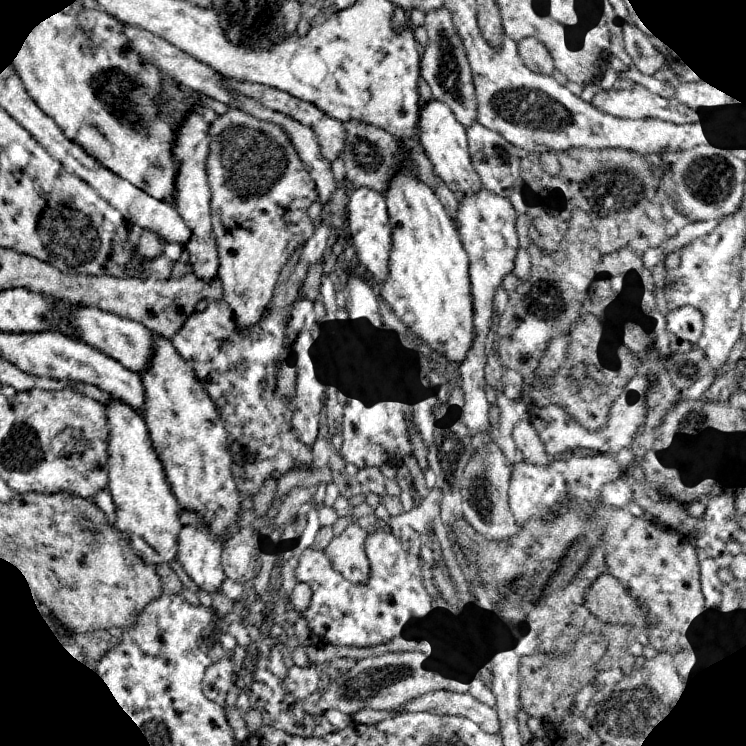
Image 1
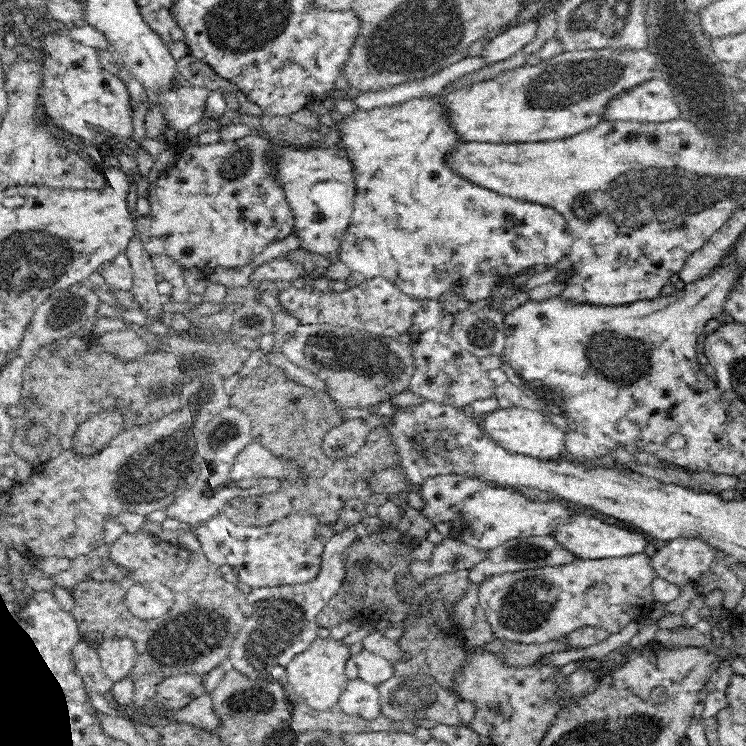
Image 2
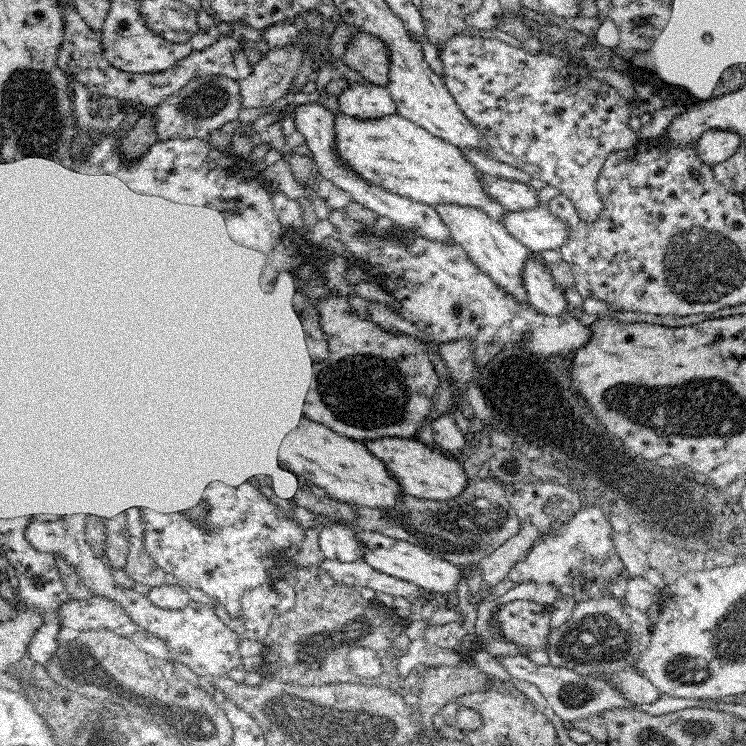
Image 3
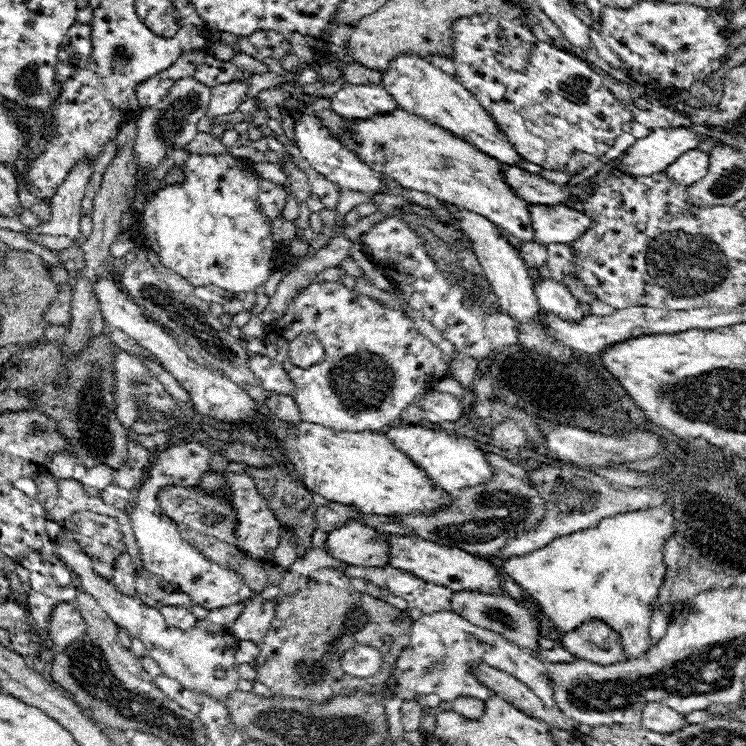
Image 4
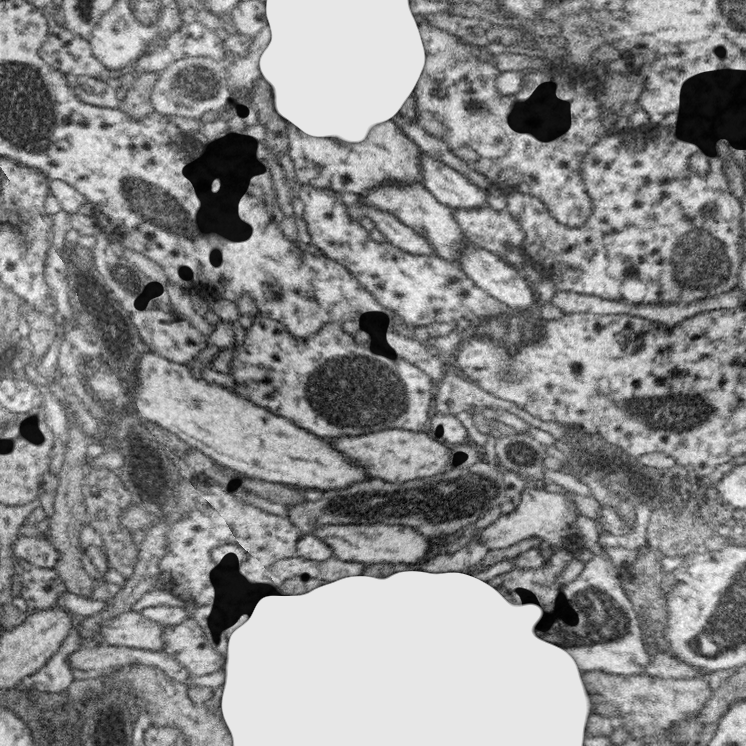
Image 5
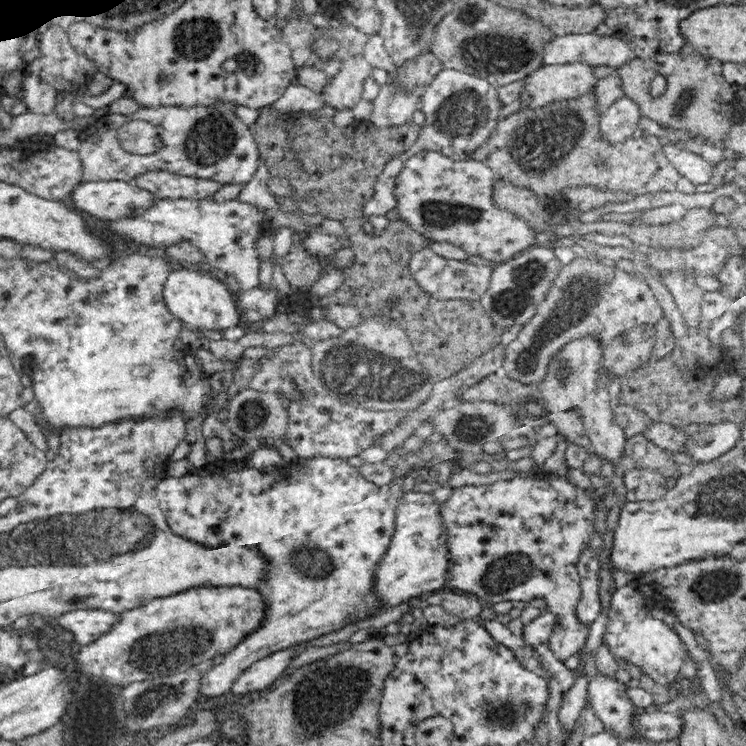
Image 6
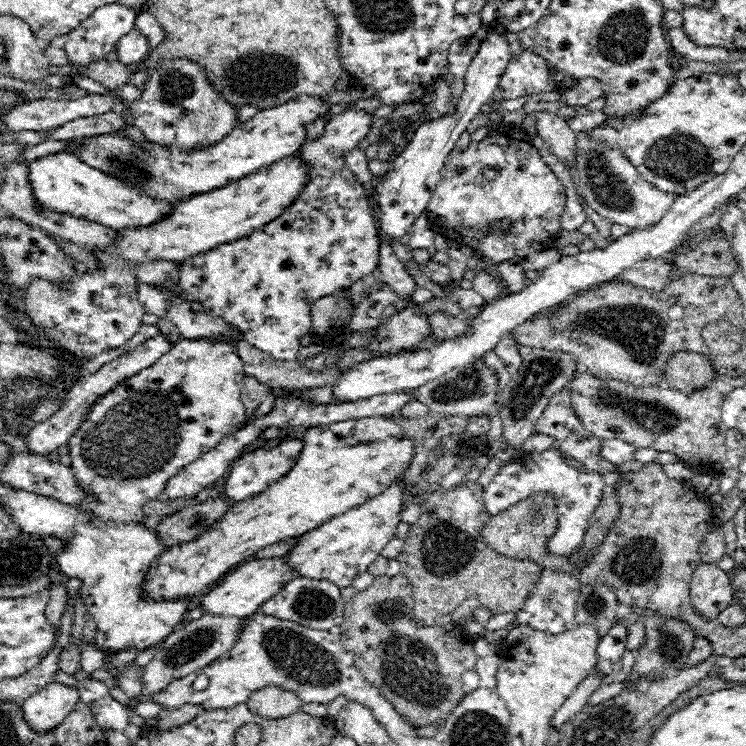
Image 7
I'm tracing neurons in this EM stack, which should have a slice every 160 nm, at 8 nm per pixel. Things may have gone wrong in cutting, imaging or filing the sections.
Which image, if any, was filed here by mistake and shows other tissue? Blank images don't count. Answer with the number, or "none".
none

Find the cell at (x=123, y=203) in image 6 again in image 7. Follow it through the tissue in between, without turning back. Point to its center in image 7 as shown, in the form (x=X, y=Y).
(x=239, y=593)

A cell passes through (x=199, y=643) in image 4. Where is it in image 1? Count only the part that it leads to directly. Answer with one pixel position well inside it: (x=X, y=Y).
(x=709, y=278)

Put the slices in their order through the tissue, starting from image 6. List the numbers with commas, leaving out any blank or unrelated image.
6, 2, 7, 1, 4, 3, 5

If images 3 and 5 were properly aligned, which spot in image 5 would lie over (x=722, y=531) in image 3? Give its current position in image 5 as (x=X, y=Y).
(x=714, y=521)

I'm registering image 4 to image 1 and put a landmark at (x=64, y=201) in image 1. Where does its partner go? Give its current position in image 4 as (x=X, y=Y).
(x=706, y=282)

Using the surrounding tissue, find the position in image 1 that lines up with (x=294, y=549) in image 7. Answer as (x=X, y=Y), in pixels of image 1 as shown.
(x=444, y=180)

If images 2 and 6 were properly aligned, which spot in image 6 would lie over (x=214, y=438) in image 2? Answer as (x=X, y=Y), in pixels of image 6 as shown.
(x=518, y=305)

